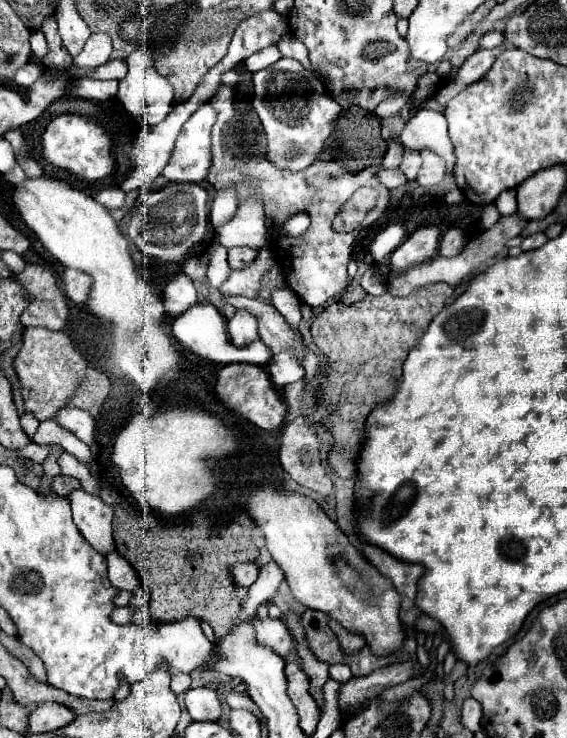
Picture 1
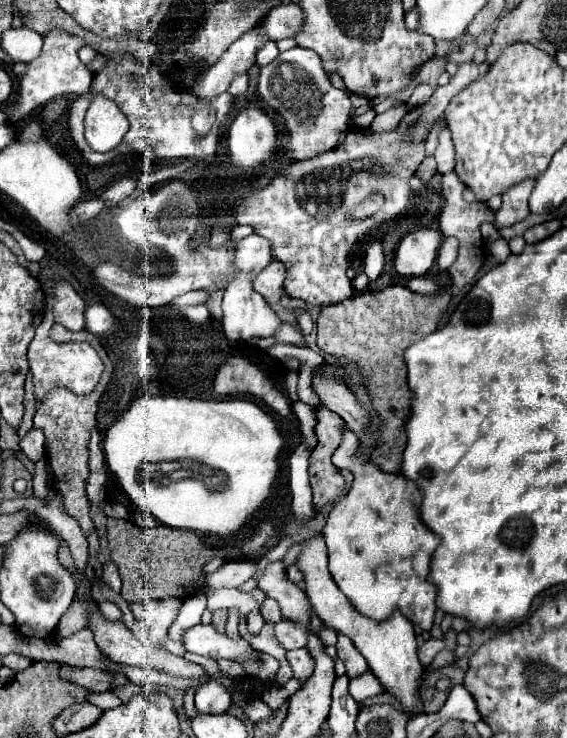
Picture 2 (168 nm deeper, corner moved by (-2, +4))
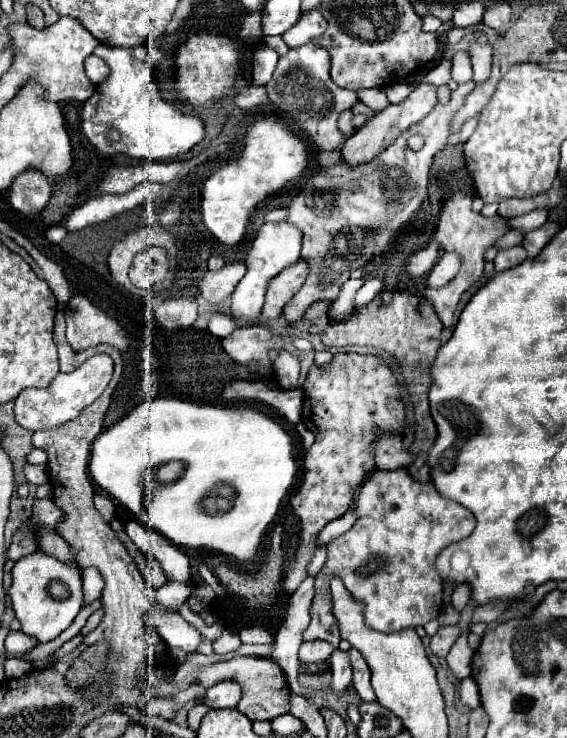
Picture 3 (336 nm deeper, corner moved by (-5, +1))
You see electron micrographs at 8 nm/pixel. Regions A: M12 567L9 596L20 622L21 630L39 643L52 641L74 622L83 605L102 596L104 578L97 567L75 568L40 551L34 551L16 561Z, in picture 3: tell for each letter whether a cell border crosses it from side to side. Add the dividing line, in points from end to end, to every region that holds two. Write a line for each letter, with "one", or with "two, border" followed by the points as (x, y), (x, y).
A: two, border (80, 568), (79, 575), (82, 579), (83, 604)

